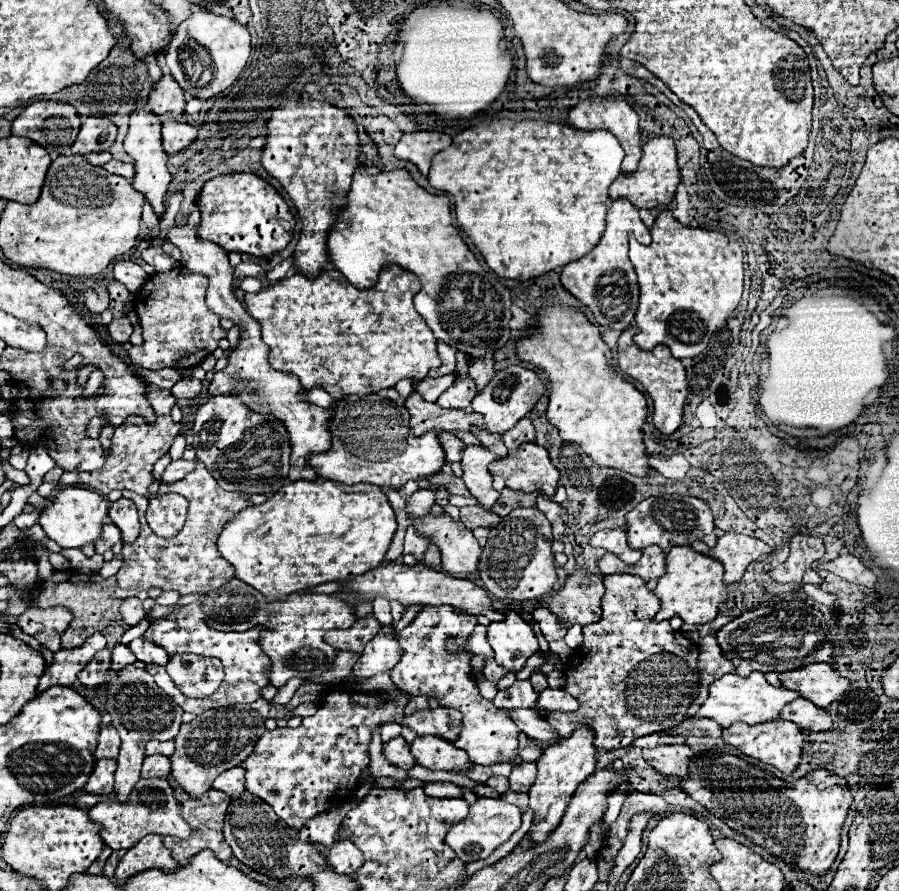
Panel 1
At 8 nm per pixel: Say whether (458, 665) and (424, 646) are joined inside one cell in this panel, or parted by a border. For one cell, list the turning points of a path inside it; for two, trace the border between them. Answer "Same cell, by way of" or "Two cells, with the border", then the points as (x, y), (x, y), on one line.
Same cell, by way of (438, 650)

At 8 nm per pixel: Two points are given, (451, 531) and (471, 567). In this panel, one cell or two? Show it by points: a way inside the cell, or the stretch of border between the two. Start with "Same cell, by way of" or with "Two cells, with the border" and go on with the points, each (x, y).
Same cell, by way of (462, 549)

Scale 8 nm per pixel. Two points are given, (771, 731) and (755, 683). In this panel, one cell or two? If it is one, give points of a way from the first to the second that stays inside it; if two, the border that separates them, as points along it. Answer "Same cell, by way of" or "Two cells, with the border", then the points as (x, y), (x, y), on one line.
Two cells, with the border (723, 729), (729, 728), (735, 723), (743, 722), (753, 726), (762, 722), (777, 720), (780, 717)

